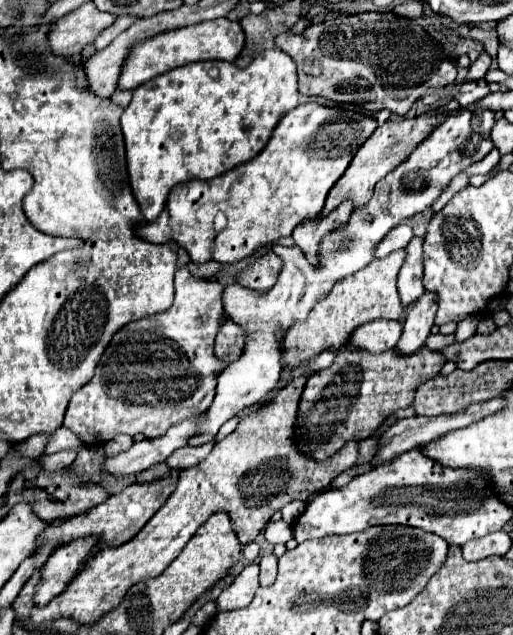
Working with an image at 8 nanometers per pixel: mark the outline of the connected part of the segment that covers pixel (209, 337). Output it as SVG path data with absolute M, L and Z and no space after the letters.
M179 269L175 273L175 301L171 309L133 321L115 333L95 369L95 377L71 397L65 413L65 427L69 427L83 445L105 445L119 433L131 437L143 433L145 437L155 439L165 435L167 429L179 421L207 411L215 397L217 377L223 371L213 351L215 335L225 317L223 289L225 287L219 281L203 281L193 277L187 269Z

